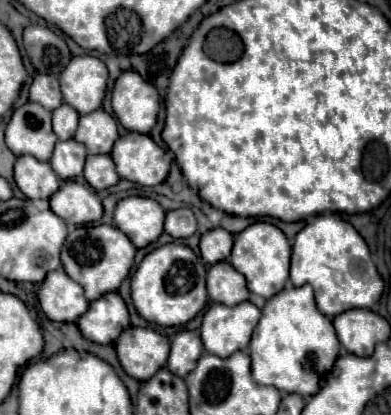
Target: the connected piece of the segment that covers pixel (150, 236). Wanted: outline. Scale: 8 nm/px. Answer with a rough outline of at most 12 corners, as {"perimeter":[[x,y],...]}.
{"perimeter":[[148,197],[116,205],[114,225],[138,247],[164,231],[166,211]]}

